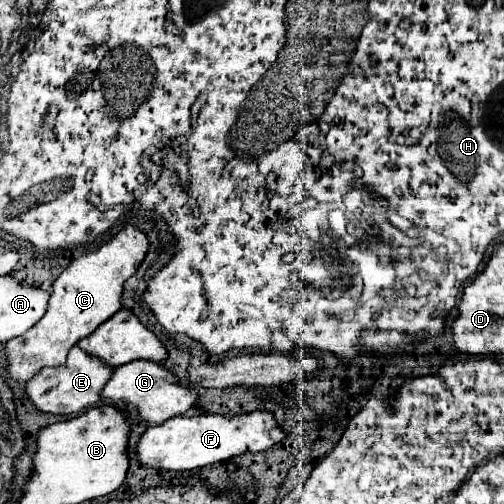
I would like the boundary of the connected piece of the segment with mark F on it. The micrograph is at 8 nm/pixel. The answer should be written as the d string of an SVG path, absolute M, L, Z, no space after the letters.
M254 410L248 414L220 416L176 416L160 426L152 426L138 442L138 460L146 466L160 470L192 470L216 462L228 462L246 452L264 452L284 440L286 432L278 426L272 412Z

